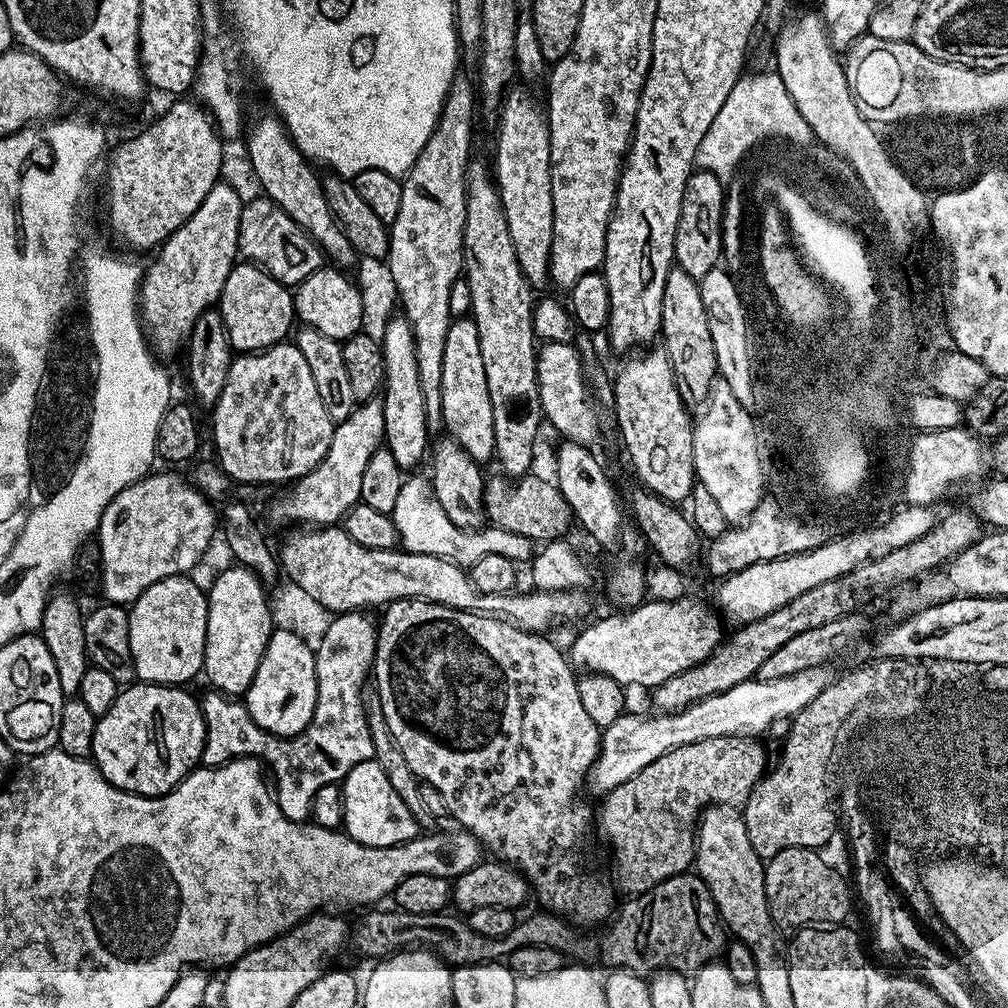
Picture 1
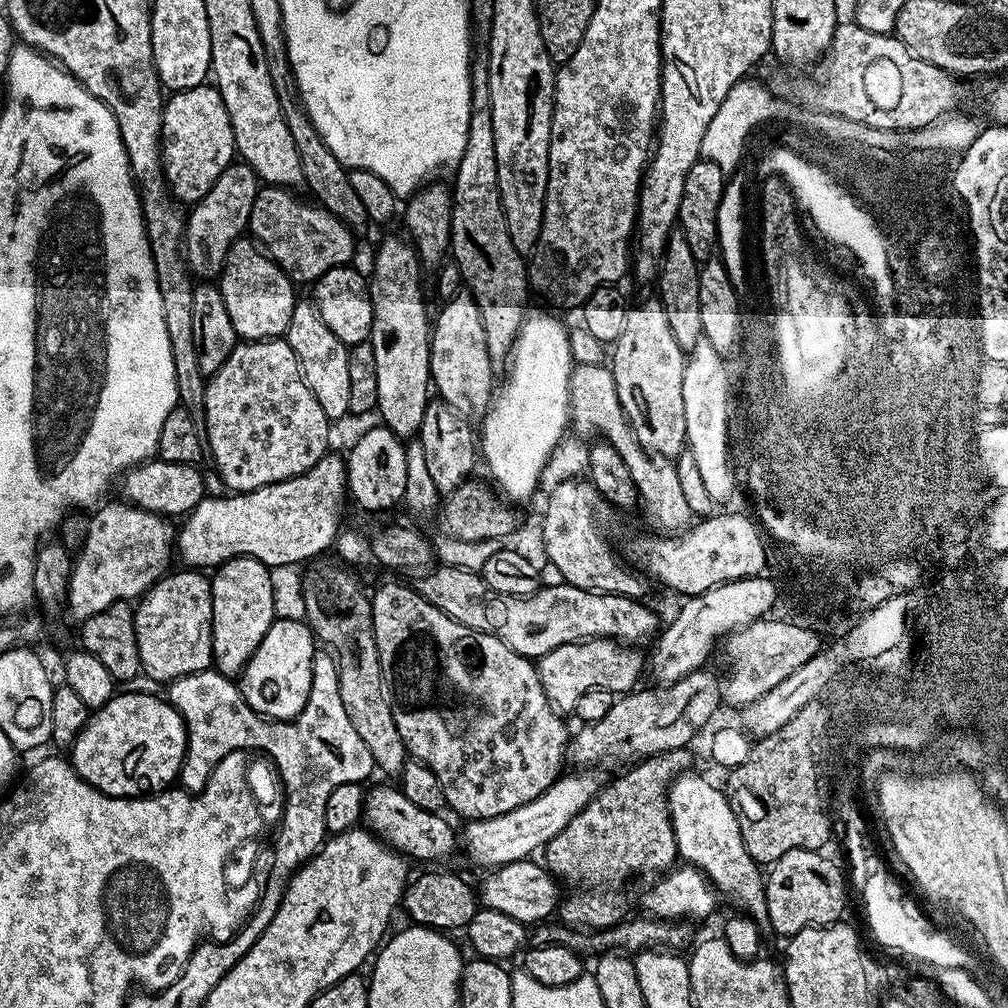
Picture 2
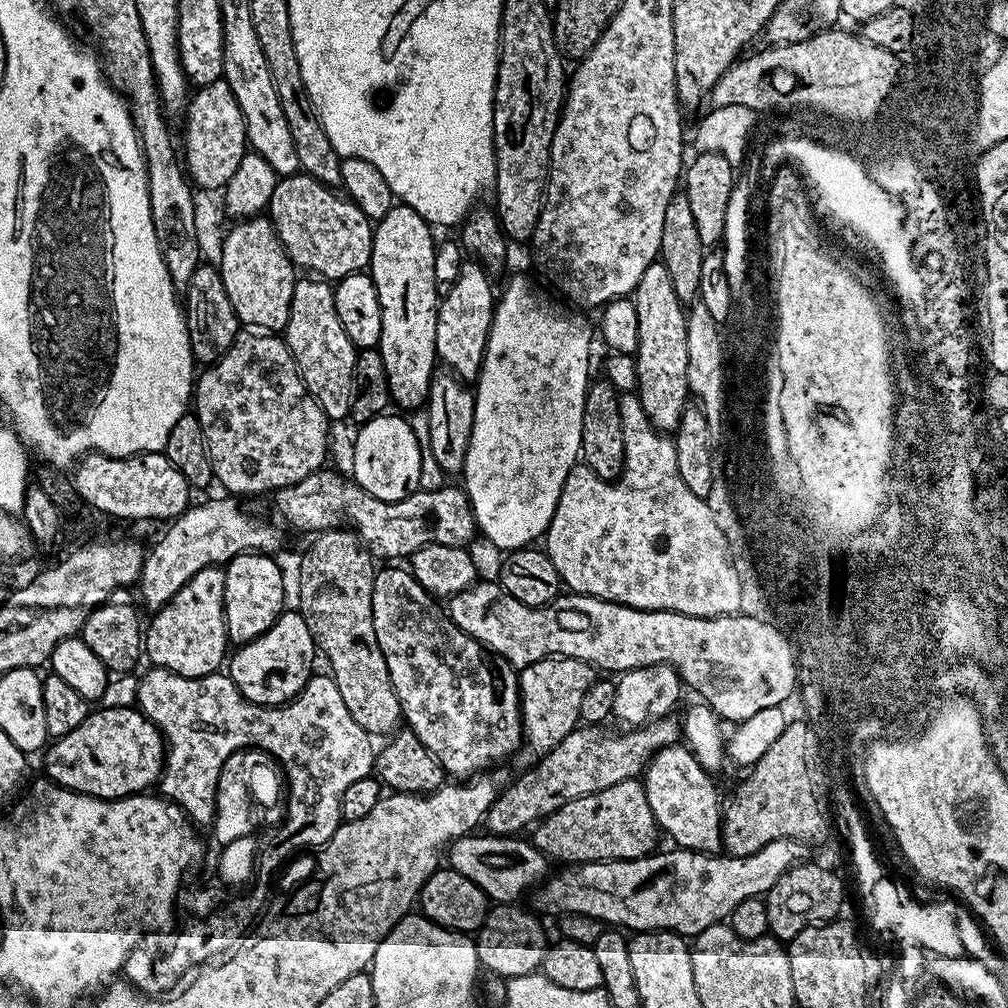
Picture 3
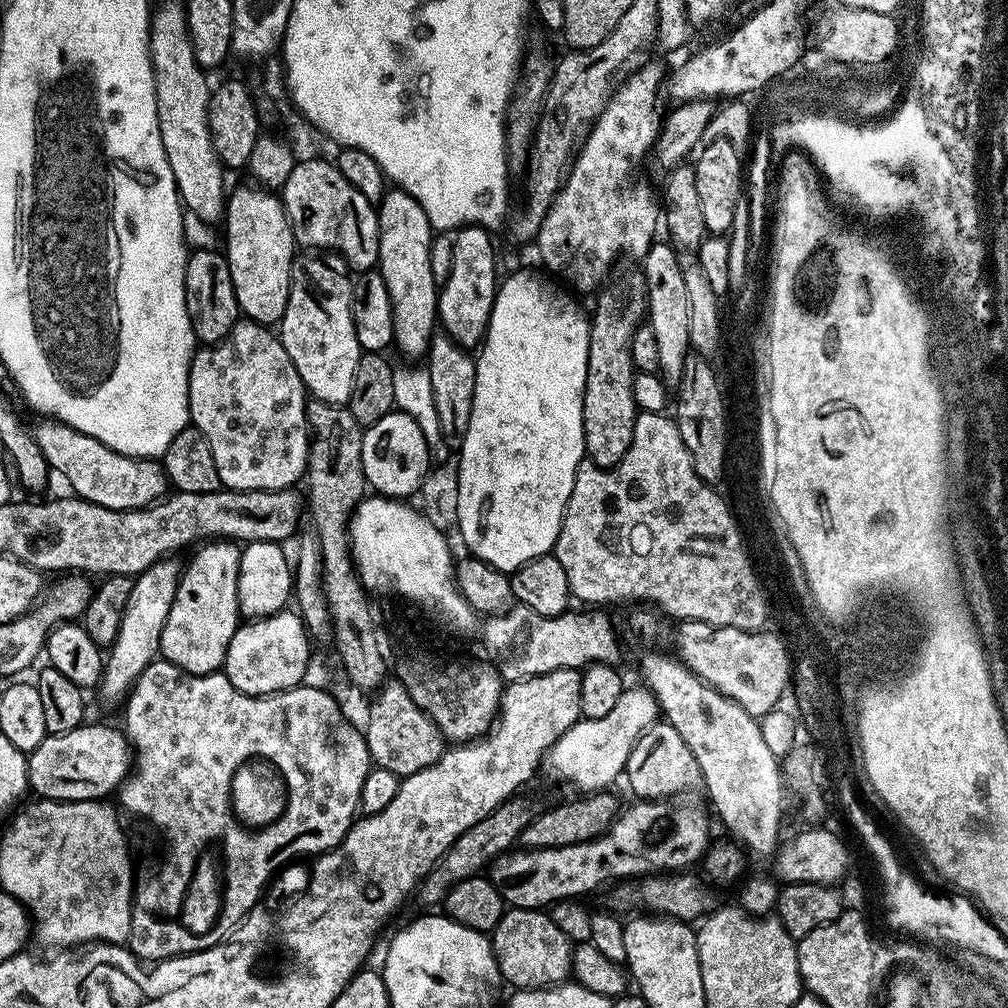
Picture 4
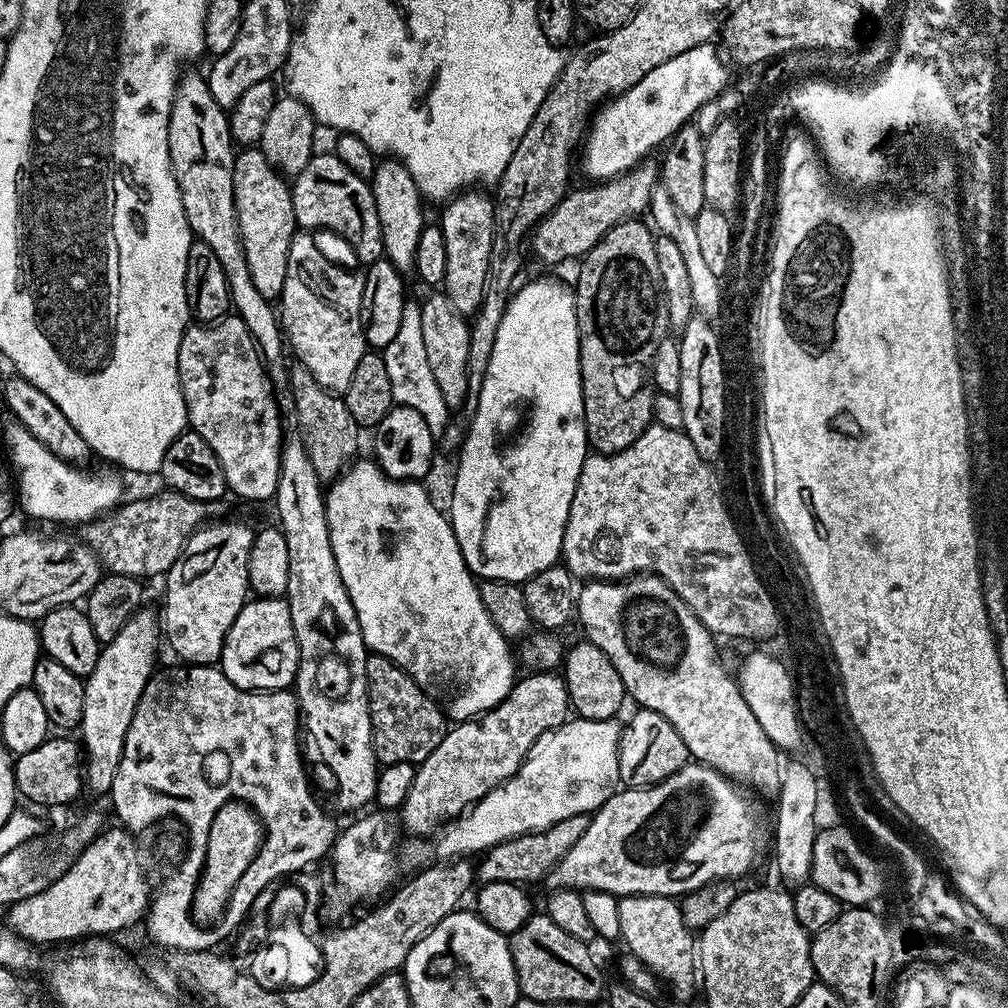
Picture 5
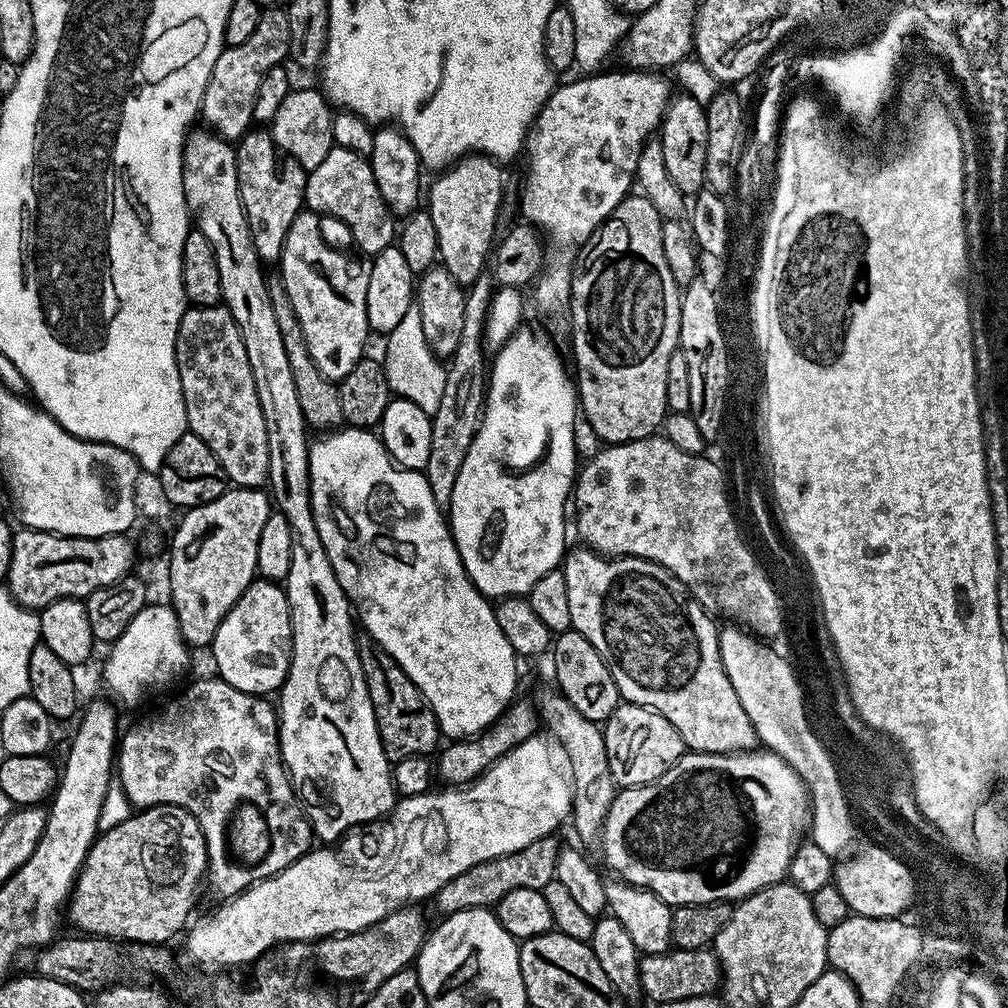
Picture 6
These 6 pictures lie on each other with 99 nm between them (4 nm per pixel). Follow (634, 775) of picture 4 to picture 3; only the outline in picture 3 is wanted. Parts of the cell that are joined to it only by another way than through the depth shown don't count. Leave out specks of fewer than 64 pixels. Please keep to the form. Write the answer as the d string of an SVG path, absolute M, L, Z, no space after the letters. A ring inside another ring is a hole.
M673 746L652 757L642 773L642 783L657 825L663 835L665 832L672 836L673 845L716 854L722 848L722 799L716 793L715 782L708 776L711 776L709 769L701 766L691 748Z

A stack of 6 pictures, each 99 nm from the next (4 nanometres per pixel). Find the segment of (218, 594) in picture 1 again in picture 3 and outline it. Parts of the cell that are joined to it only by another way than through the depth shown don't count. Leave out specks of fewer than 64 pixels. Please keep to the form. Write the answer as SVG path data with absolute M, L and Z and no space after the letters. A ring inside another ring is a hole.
M244 552L228 561L224 568L224 625L233 645L249 644L270 630L283 611L282 571L271 555Z

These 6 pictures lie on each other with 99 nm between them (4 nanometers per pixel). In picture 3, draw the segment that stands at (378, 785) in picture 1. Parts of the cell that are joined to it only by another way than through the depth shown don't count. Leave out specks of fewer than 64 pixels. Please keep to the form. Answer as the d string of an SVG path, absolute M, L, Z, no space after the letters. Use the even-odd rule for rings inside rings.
M480 834L457 836L446 849L446 864L458 874L462 874L462 878L470 878L470 882L474 882L474 886L478 886L478 890L482 890L488 896L489 901L496 904L510 904L519 901L519 896L526 895L528 891L529 895L549 875L550 861L548 857L540 853L527 839L491 834L476 835Z

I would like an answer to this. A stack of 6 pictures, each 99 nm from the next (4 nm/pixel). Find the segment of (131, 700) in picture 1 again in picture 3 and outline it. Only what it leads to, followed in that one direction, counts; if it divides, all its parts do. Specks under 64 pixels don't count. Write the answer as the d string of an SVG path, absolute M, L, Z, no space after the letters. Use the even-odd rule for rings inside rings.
M139 707L100 708L89 711L86 722L70 730L70 734L57 736L47 745L44 756L43 775L53 780L61 788L69 788L87 796L96 796L99 800L123 800L125 796L143 793L160 776L166 765L166 741L160 730L150 718L146 718Z

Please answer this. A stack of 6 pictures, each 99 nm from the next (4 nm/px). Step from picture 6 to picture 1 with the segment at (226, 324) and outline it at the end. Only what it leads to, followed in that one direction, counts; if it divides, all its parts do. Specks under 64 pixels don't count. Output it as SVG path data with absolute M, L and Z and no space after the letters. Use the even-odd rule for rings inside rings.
M281 342L262 352L237 355L230 366L230 374L226 374L226 386L222 386L222 394L210 416L215 459L229 479L237 485L240 483L240 486L276 486L295 482L314 471L326 450L330 450L334 425L330 414L326 414L326 406L322 406L322 397L318 395L318 386L314 386L310 366L294 342Z

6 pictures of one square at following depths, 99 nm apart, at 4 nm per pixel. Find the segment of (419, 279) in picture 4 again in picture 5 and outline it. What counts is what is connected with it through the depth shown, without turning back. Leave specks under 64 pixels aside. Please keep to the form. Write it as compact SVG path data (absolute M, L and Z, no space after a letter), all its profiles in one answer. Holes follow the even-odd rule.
M381 159L370 183L374 194L374 210L378 210L378 226L382 226L384 256L402 274L411 273L414 269L414 250L418 250L418 238L426 223L425 201L414 178L410 178L410 170L406 170L403 160Z

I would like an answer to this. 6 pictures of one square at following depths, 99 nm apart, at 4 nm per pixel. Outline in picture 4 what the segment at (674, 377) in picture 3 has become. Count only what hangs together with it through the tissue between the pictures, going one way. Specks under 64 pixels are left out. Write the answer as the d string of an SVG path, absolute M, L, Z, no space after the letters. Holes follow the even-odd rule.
M654 242L642 258L642 271L648 291L646 322L654 330L658 342L659 375L668 386L679 385L684 369L684 359L690 354L690 299L686 294L686 283L677 249L671 243Z

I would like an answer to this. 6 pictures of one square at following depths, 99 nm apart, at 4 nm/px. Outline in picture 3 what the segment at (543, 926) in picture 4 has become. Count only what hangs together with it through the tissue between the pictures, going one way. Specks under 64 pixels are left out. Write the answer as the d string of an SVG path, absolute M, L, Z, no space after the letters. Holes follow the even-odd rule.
M510 903L489 907L482 926L474 934L478 962L485 973L505 978L530 975L544 963L544 951L548 949L550 940L544 937L541 917L535 911L527 912L516 907L520 906Z

